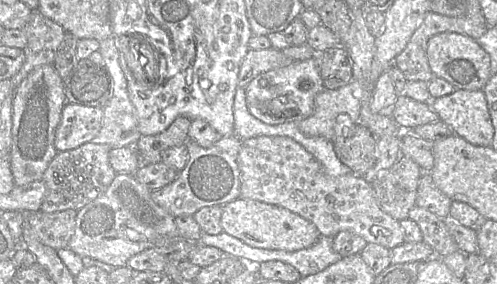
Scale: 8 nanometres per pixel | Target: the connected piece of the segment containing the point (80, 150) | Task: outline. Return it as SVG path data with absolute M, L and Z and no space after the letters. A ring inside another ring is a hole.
M89 142L73 150L57 152L42 178L46 184L46 195L40 210L46 213L68 209L78 211L101 196L117 175L109 162L111 149L107 144Z

